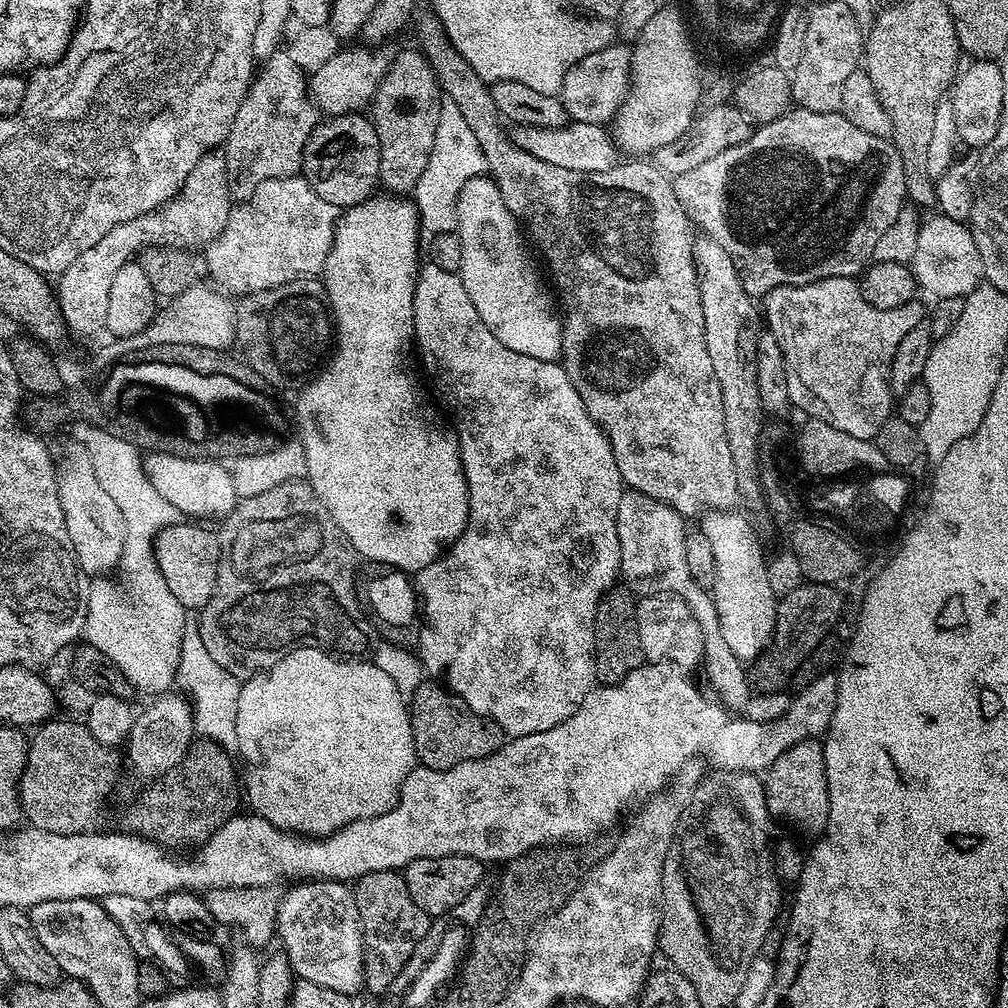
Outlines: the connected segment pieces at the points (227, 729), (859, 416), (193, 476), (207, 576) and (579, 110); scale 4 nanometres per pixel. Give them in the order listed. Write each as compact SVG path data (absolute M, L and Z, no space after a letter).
M192 618L184 621L180 661L174 684L190 701L195 731L199 735L201 732L205 741L217 746L235 745L241 681L234 679L230 673L222 670L222 666L218 666L218 662L214 662L214 658L210 658L206 646L202 646L197 621Z
M850 276L826 278L813 284L778 286L774 290L770 290L768 295L763 297L762 312L766 317L767 331L771 332L773 338L778 342L778 346L782 350L782 358L786 362L786 378L788 379L791 403L795 407L797 404L808 415L808 418L811 418L813 421L829 424L834 430L842 430L842 434L850 434L850 438L872 440L878 434L882 422L888 420L894 408L894 393L892 391L892 384L888 380L890 378L890 366L894 358L894 350L898 350L898 342L902 342L902 337L910 334L910 330L914 330L914 326L925 323L926 308L923 308L920 303L919 299L914 299L906 302L906 306L898 306L898 310L878 310L874 306L870 306L870 302L866 302L866 298L862 298L859 283Z
M159 450L153 451L153 456L143 461L144 473L149 482L176 508L177 513L188 518L204 518L200 516L227 517L236 507L238 497L235 494L234 483L231 482L231 471L223 463L215 460L191 460L190 458L171 457Z
M177 522L166 526L156 536L152 545L158 570L162 570L162 578L166 578L166 586L170 594L178 598L185 610L199 610L206 606L210 594L214 590L218 558L220 557L220 541L217 533L203 528L200 522Z
M613 42L594 54L586 54L562 78L558 93L569 117L575 122L607 125L622 106L632 79L632 50L627 43Z

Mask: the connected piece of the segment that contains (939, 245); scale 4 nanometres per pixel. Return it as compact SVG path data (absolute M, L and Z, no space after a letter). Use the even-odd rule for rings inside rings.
M939 214L921 223L918 230L918 246L914 246L914 258L910 265L919 291L929 292L932 298L966 297L982 282L984 267L974 246L971 227L967 223L951 220Z

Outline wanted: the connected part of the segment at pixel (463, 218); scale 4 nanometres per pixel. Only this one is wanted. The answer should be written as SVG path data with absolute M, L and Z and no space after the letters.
M473 175L456 195L454 232L460 240L460 281L494 338L498 338L502 346L518 350L518 354L526 354L539 360L559 361L562 324L558 319L553 297L550 292L548 297L548 292L544 289L545 277L542 272L540 277L540 272L532 261L533 253L522 235L521 225L506 210L496 184L487 175Z

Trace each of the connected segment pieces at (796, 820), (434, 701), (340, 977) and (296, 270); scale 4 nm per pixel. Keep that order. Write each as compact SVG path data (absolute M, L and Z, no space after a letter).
M804 740L784 751L771 765L766 778L765 809L773 818L811 838L823 835L829 818L829 790L826 786L823 747L819 741Z
M422 682L418 685L410 697L410 715L416 758L425 768L446 770L462 762L481 760L502 746L500 727L482 714L470 710L464 699L443 683Z
M312 878L307 882L296 882L285 896L279 897L276 905L275 939L280 939L282 954L290 962L293 977L314 982L318 986L326 986L330 990L338 990L356 994L364 988L364 967L362 966L362 934L360 919L356 909L356 897L347 883L338 880Z
M300 174L262 182L251 192L249 200L252 200L249 204L237 203L233 207L220 237L203 249L208 276L217 289L233 297L243 298L289 284L292 280L306 280L323 273L336 229L338 209L334 205L318 198L318 194L314 194L312 187Z

